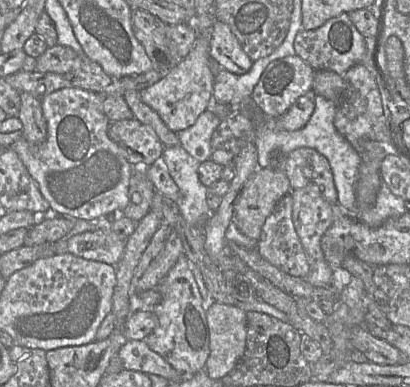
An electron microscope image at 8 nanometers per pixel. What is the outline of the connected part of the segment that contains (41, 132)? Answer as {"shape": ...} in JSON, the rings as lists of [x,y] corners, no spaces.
{"shape":[[[28,92],[20,93],[18,118],[23,125],[23,137],[32,144],[41,144],[47,138],[47,122],[43,115],[41,101]]]}

